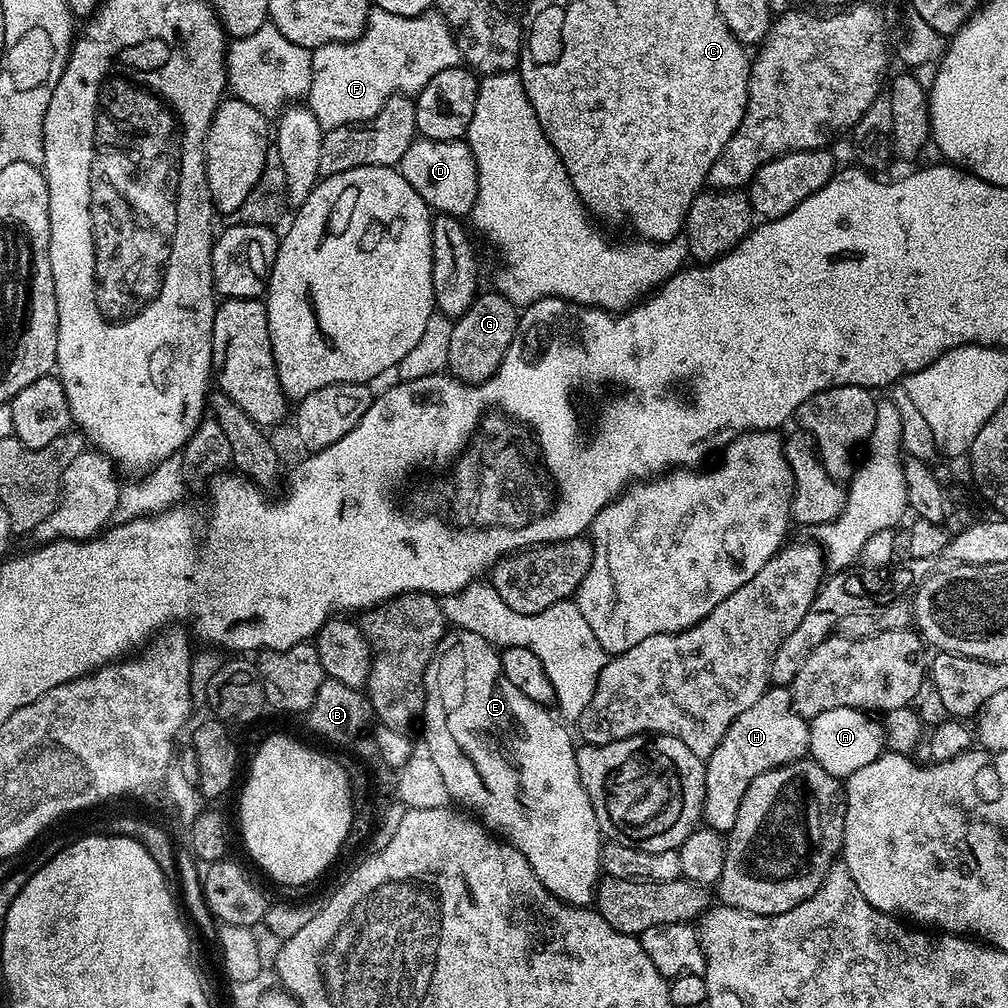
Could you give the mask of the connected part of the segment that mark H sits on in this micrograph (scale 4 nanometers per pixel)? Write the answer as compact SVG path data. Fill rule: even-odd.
M769 687L768 691L750 706L750 710L742 710L738 718L726 730L722 742L714 750L714 754L706 757L704 765L704 814L703 823L716 832L726 834L738 819L738 806L742 806L742 794L758 778L758 774L766 774L766 770L774 770L778 766L786 766L795 760L803 760L809 755L810 742L809 721L798 714L792 705L792 694L787 687Z

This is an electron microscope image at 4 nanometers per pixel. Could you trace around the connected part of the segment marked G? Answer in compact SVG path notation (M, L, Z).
M495 290L481 291L476 301L460 316L455 317L450 334L450 358L447 371L466 384L481 384L498 370L510 342L520 325L517 305Z

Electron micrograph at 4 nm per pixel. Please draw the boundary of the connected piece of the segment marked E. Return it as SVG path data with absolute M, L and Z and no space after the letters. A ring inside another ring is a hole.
M463 630L445 631L442 642L437 646L436 653L432 655L430 662L426 666L426 674L424 675L422 732L424 728L424 740L428 743L426 754L434 762L434 766L438 766L438 770L442 774L442 782L446 782L449 797L461 809L475 814L489 832L517 848L522 854L522 858L526 858L526 862L530 864L530 870L534 870L534 874L542 882L542 886L546 886L546 890L550 890L550 894L554 894L568 904L588 906L593 903L596 885L602 879L602 865L600 863L602 837L600 827L596 821L594 806L590 806L590 798L580 781L580 771L576 761L577 745L572 744L571 734L563 728L565 725L555 715L552 717L548 711L549 709L545 705L526 698L526 694L522 694L522 690L518 690L518 686L514 686L514 682L510 682L510 678L506 678L506 674L500 665L500 652L489 640L473 632Z

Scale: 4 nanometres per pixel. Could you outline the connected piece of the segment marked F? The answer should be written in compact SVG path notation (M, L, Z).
M381 8L369 11L367 26L359 39L346 43L327 43L311 51L311 82L306 97L307 107L322 130L338 129L343 125L359 125L381 112L392 96L412 96L425 88L434 75L461 63L460 51L448 24L439 12L429 10L418 16L392 14Z

